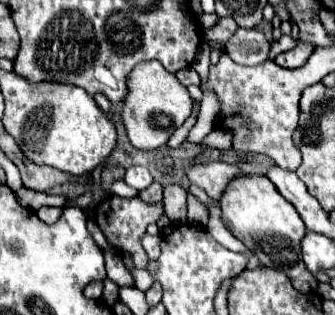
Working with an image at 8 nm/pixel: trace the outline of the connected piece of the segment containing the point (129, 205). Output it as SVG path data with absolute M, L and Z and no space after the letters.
M107 197L105 201L101 201L101 205L97 207L95 211L95 219L99 223L99 229L103 231L105 239L109 241L109 245L115 249L115 251L123 251L123 255L127 255L133 265L137 269L145 269L147 267L147 253L145 249L141 247L141 237L145 235L145 229L149 223L157 223L157 219L161 217L163 213L163 205L147 205L143 203L139 197L133 197L133 199L121 199L121 197Z

